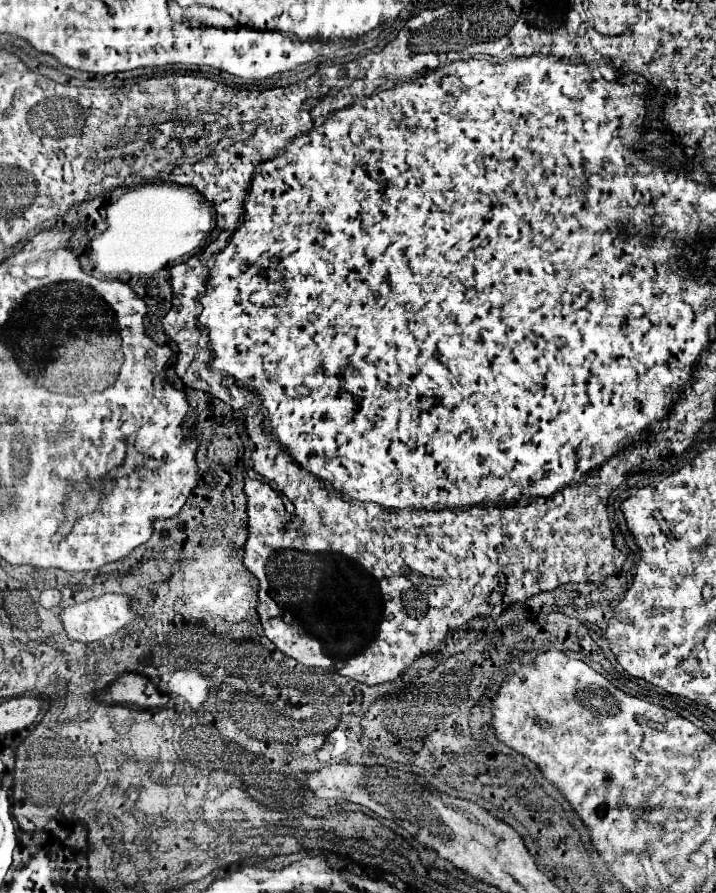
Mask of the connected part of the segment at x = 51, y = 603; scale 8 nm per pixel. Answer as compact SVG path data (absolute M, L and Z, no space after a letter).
M49 589L49 591L41 593L41 597L39 597L39 603L41 603L43 607L47 607L47 609L59 607L61 601L63 601L63 595L61 595L61 591L57 591L57 589Z

